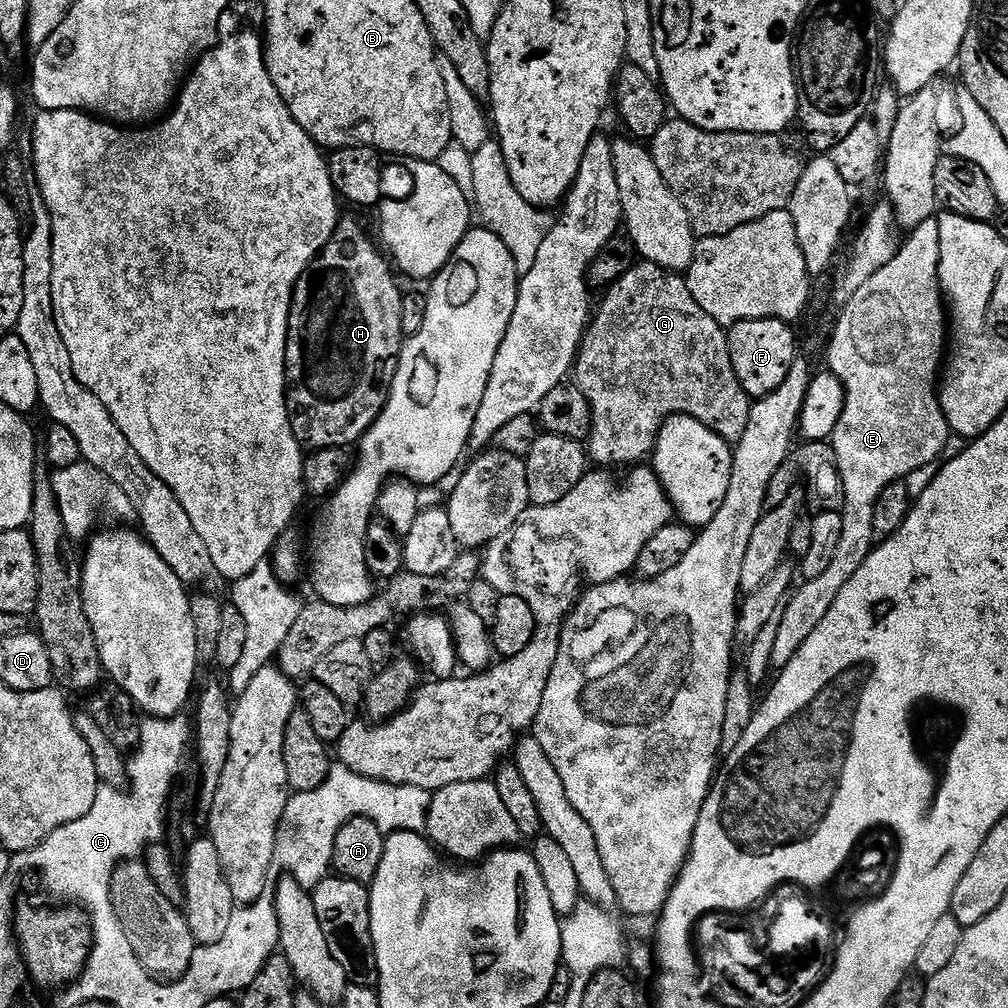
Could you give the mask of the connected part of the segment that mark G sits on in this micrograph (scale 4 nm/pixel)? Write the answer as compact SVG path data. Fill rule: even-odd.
M637 262L632 265L632 269L618 282L614 282L612 287L603 293L604 301L600 304L600 309L595 309L594 319L587 329L584 343L580 345L580 354L576 357L574 365L574 383L586 394L586 400L592 407L592 435L586 441L586 447L591 463L596 466L612 466L608 464L628 464L627 466L636 466L653 455L656 451L656 439L662 430L662 426L670 419L671 416L689 416L698 418L710 430L714 430L723 440L729 442L739 442L742 434L746 434L746 426L750 422L753 401L750 399L748 391L738 382L738 374L734 374L734 366L730 362L730 346L728 345L728 334L724 327L698 302L694 302L694 294L690 294L688 281L683 275L667 272L662 266L649 264L647 262Z

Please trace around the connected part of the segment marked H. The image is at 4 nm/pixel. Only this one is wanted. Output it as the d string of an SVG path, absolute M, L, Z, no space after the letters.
M341 219L330 242L296 283L296 293L292 295L286 350L288 417L294 438L298 438L300 445L308 450L359 445L361 438L382 414L396 377L400 350L406 339L402 330L405 293L400 292L397 273L389 257L373 240L358 221Z

